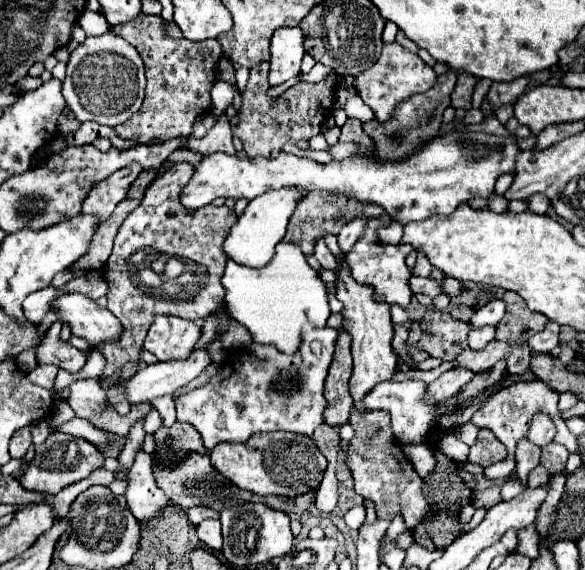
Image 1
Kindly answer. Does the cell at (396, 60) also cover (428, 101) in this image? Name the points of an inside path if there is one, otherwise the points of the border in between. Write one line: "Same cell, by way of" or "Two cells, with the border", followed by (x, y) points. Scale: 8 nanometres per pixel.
Two cells, with the border (375, 119), (379, 124), (390, 122), (394, 118), (397, 106), (401, 102), (415, 94), (430, 90), (437, 83), (438, 76)

